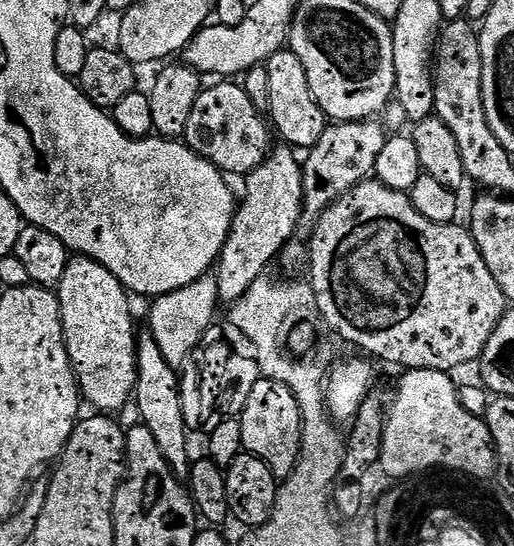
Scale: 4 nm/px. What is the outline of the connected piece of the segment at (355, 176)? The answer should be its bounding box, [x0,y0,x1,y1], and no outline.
[303,120,387,223]

